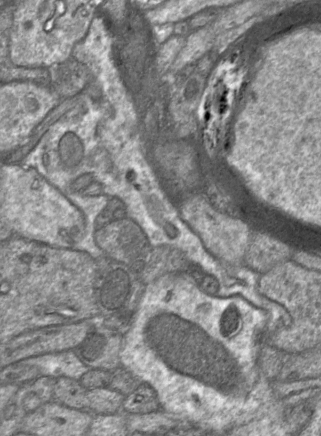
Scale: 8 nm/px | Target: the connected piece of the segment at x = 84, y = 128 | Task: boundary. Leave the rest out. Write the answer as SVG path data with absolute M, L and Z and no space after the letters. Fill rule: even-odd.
M94 17L85 38L78 42L72 51L72 57L89 69L92 75L91 83L78 96L74 106L48 128L20 164L37 170L83 213L85 232L72 249L86 252L94 260L106 255L95 242L96 219L106 209L109 199L115 197L124 203L126 217L141 228L152 248L174 247L191 265L198 266L201 272L214 277L218 283L215 296L240 296L254 307L264 310L267 313L267 323L262 336L258 365L267 378L274 380L280 373L287 354L266 343L265 335L290 326L292 318L282 305L259 293L259 273L245 265L232 265L213 256L181 219L177 206L173 205L161 190L145 159L137 112L112 61L111 43L111 35L103 20ZM86 174L91 175L100 184L104 194L83 195L72 189L73 182Z

